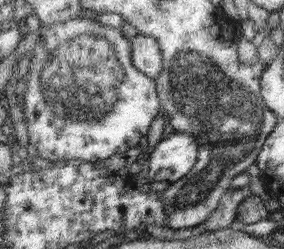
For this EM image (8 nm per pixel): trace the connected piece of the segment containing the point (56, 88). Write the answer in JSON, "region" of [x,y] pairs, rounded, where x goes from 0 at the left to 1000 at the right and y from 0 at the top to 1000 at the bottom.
{"region":[[[282,68],[169,104],[144,96],[134,129],[144,149],[113,201],[120,221],[88,305],[92,365],[77,410],[102,570],[134,622],[183,655],[268,643],[345,655],[479,594],[521,538],[535,482],[570,454],[570,434],[546,317],[465,261],[458,153],[444,153],[423,112]]]}

